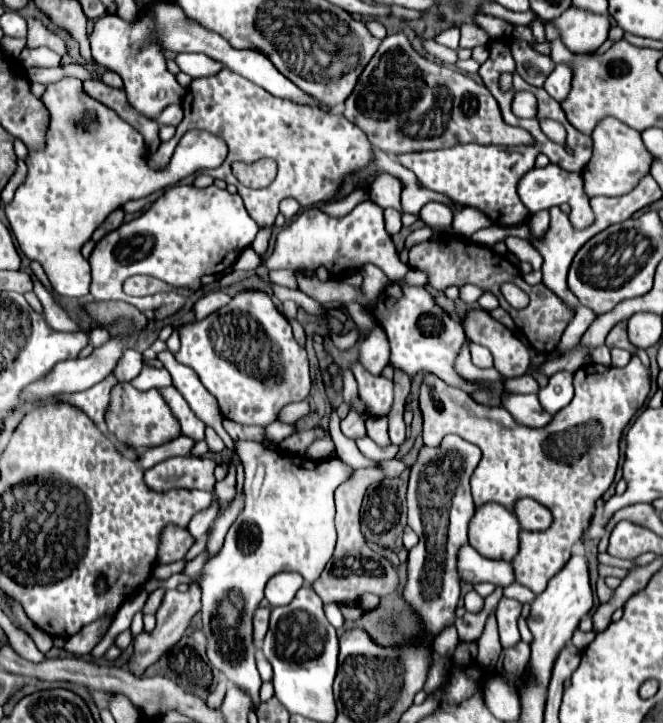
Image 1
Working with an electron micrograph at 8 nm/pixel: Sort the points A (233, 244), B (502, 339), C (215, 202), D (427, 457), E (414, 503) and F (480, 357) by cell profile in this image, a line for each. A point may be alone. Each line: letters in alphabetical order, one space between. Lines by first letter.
A C
B
D E
F

